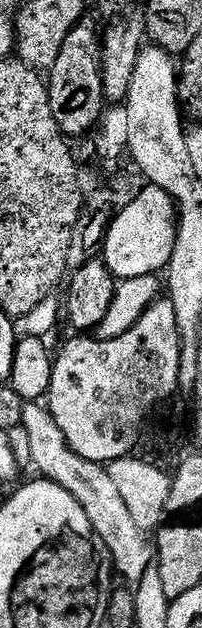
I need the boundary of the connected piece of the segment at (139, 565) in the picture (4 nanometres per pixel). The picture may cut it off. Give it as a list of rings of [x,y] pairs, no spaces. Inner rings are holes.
[[[25,405],[23,426],[30,436],[31,465],[37,466],[47,481],[66,488],[66,492],[70,492],[80,501],[90,520],[92,531],[96,533],[99,545],[106,551],[115,573],[119,577],[121,574],[131,584],[140,583],[154,560],[150,538],[142,528],[138,528],[138,524],[134,524],[134,516],[130,516],[107,469],[101,463],[82,460],[82,456],[78,456],[78,452],[74,452],[70,444],[66,444],[62,428],[58,428],[54,416],[43,405]]]

